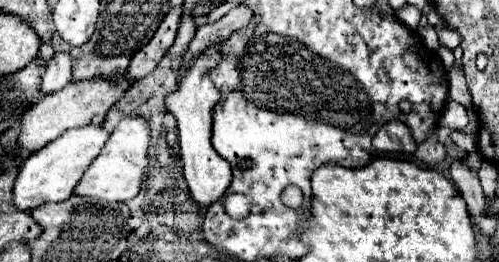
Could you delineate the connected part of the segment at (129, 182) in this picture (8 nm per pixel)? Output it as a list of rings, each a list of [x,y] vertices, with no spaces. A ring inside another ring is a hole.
[[[127,116],[109,136],[101,154],[93,160],[89,170],[83,174],[75,186],[75,196],[99,198],[105,202],[125,202],[137,196],[143,182],[143,172],[147,168],[147,148],[149,148],[149,122],[145,118]]]

